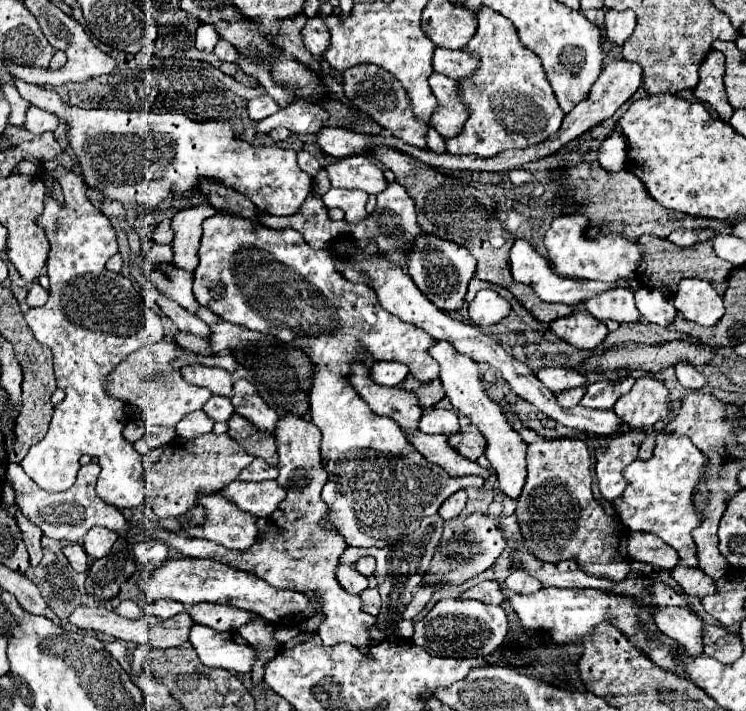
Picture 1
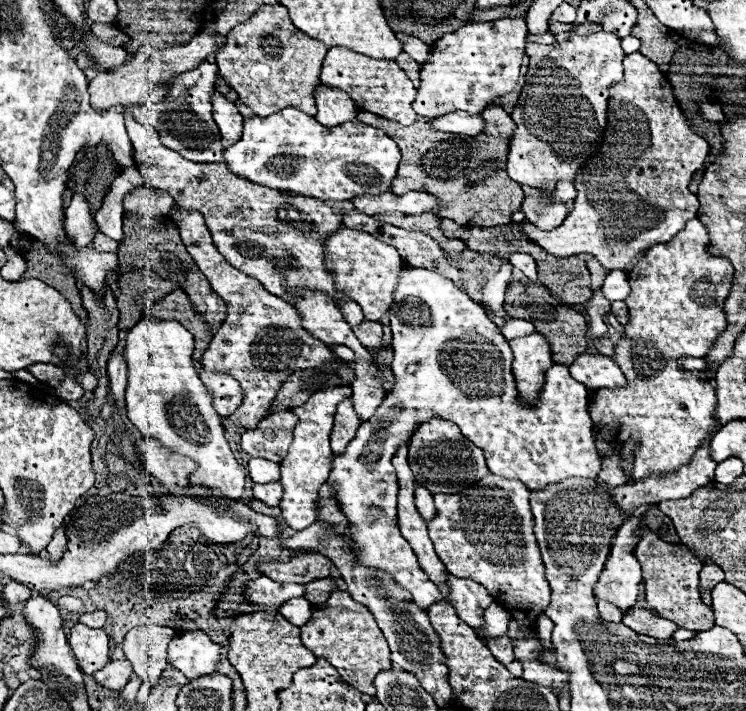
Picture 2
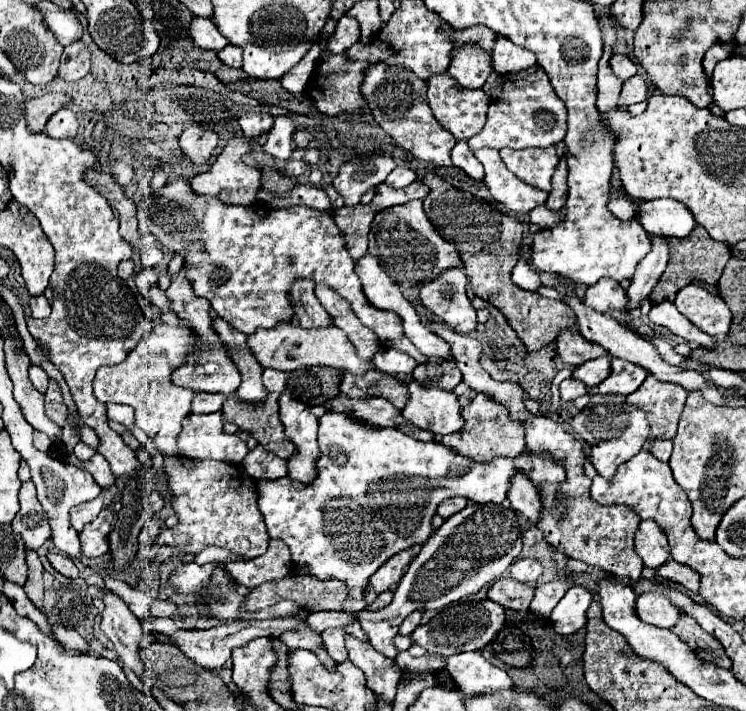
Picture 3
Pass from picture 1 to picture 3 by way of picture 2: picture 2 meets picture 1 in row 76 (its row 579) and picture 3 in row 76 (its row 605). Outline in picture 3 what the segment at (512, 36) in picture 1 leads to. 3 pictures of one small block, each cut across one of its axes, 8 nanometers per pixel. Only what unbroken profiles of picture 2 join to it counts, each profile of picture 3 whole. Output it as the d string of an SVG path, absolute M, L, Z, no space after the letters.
M534 64L518 74L502 76L502 92L490 102L486 124L472 140L468 140L468 146L472 152L480 148L546 148L558 144L560 140L564 140L564 136L566 106L560 98L556 98L548 74L544 74L544 70Z

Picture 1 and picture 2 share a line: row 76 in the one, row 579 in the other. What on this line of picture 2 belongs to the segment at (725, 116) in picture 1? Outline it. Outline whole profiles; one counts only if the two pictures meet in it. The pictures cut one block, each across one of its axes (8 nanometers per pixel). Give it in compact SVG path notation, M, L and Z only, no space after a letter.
M704 562L702 570L700 570L700 596L702 596L702 602L704 604L712 604L710 600L710 592L712 588L724 580L724 572L720 566L716 566L714 562Z

